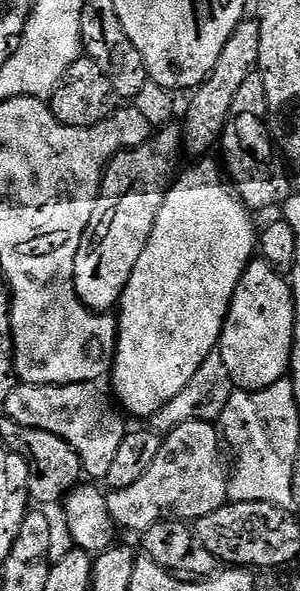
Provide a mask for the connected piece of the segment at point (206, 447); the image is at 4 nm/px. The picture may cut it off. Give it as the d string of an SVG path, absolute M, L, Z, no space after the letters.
M211 422L180 423L180 427L176 427L161 438L161 443L160 451L156 451L156 459L152 459L152 467L148 467L148 471L140 475L137 483L132 483L132 487L127 489L115 489L106 493L108 515L119 530L131 529L134 535L140 535L145 529L161 521L193 523L199 521L204 515L212 515L212 511L227 504L232 469L228 464L224 438Z

